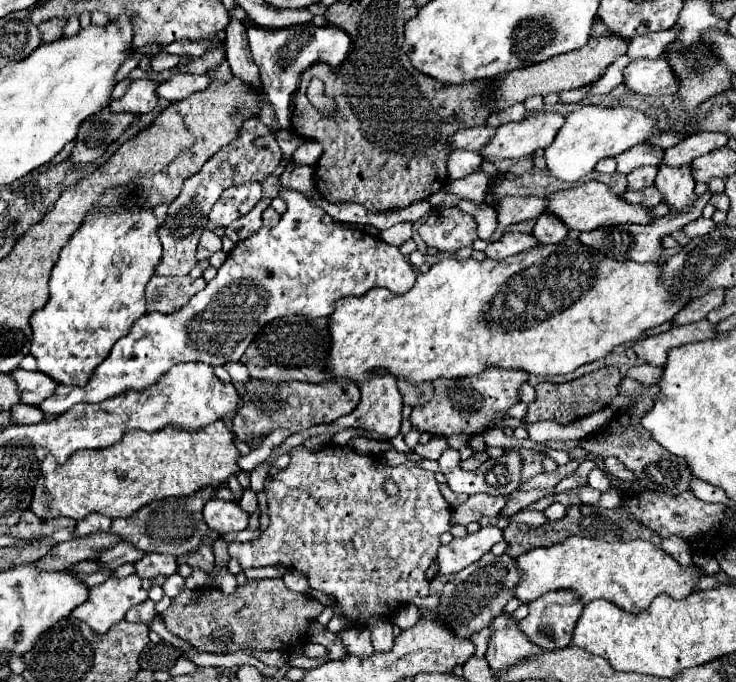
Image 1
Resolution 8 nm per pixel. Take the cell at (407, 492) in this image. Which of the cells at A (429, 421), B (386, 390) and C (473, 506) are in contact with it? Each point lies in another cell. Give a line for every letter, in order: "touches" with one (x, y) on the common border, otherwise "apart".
A: apart
B: touches (294, 447)
C: touches (451, 516)

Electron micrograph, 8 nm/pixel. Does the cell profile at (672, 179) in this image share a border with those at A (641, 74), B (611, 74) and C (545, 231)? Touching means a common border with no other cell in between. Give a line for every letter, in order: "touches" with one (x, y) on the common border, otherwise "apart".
A: apart
B: apart
C: apart

